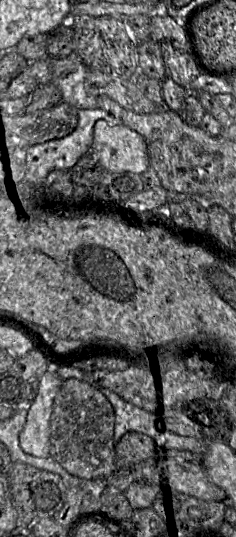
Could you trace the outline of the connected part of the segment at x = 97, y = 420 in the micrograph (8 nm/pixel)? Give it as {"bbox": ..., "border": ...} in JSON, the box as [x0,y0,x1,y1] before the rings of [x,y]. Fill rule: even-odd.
{"bbox":[50,378,116,480],"border":[[[77,378],[62,380],[50,415],[50,456],[82,480],[108,479],[116,471],[111,457],[114,425],[114,409],[103,393]]]}

